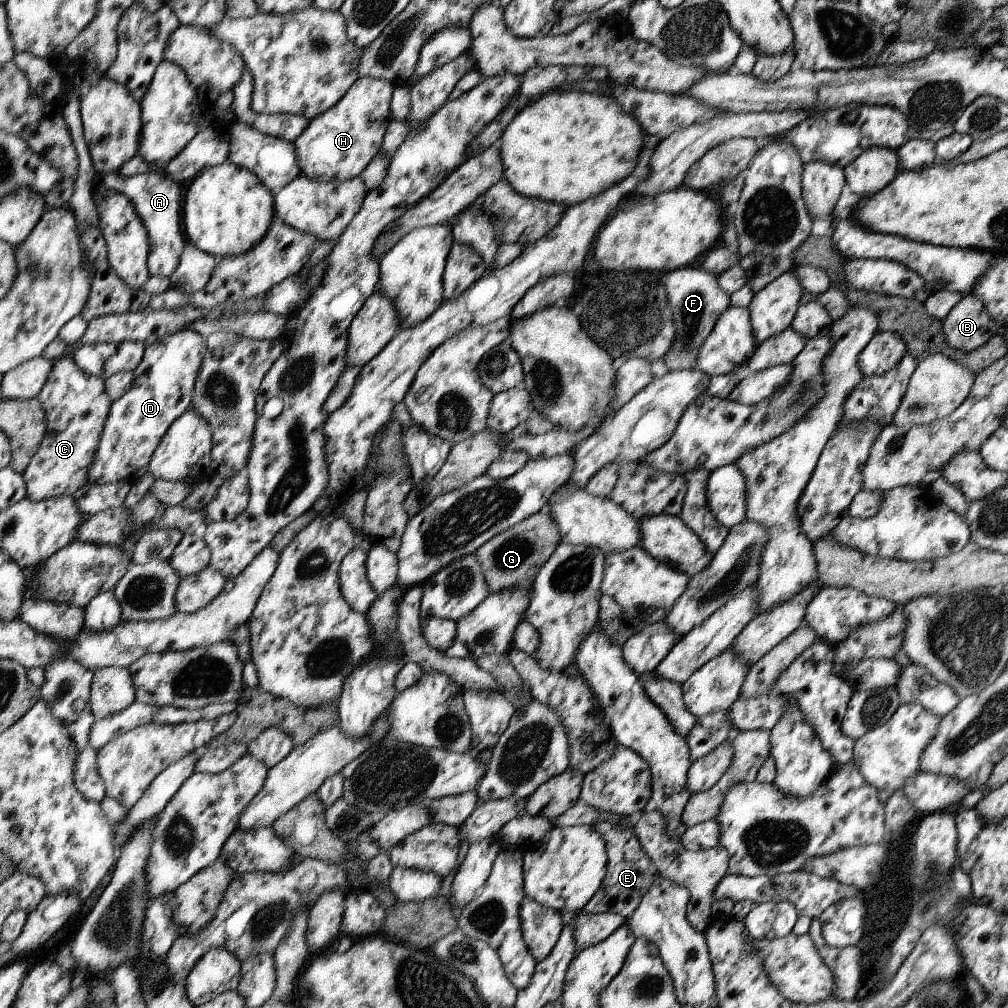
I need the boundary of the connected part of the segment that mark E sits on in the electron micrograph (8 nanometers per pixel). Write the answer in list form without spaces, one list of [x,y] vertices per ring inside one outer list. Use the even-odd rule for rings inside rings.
[[[602,820],[595,822],[592,826],[606,841],[608,868],[602,886],[586,903],[582,911],[586,914],[612,913],[620,915],[627,923],[655,881],[657,874],[655,864],[645,853],[635,831],[630,827],[621,827],[613,820]]]

